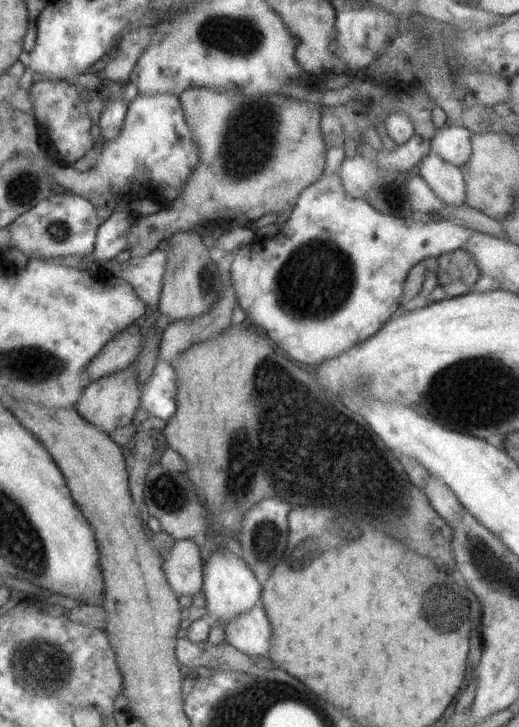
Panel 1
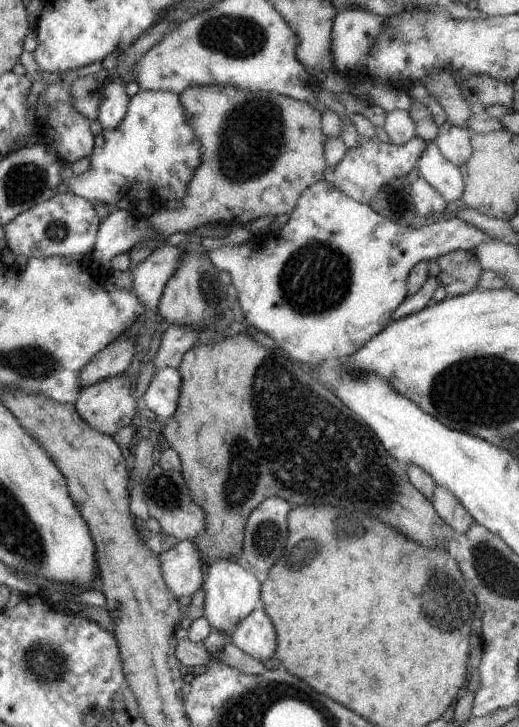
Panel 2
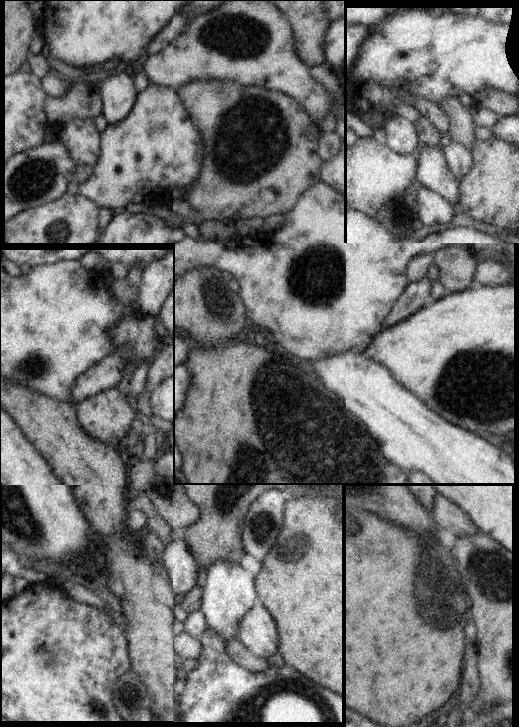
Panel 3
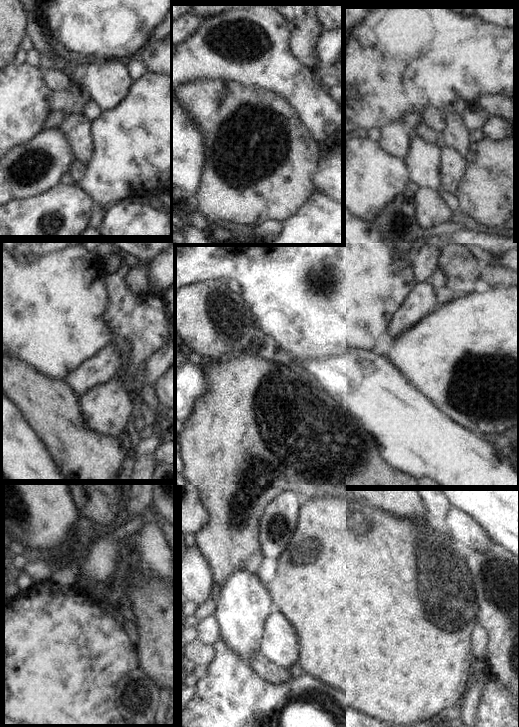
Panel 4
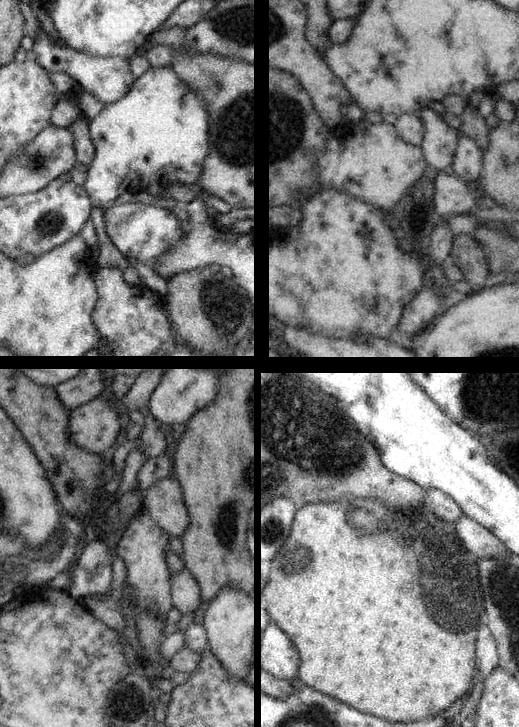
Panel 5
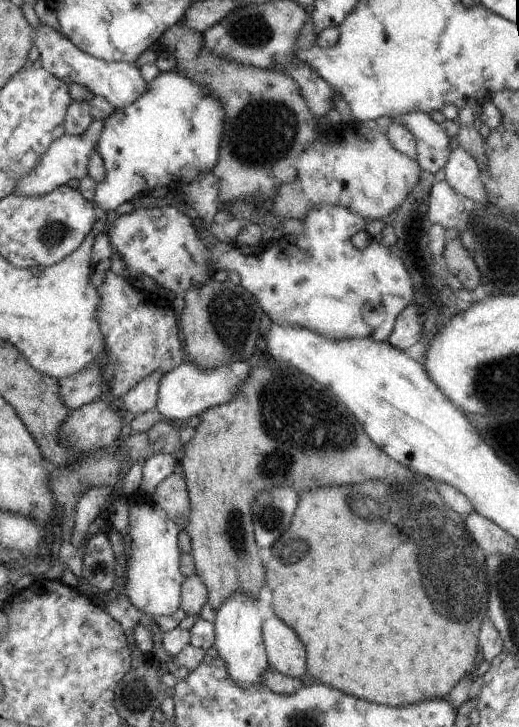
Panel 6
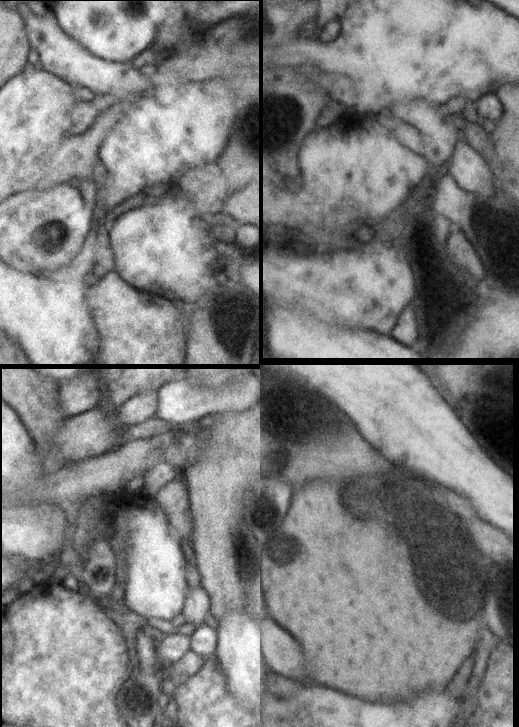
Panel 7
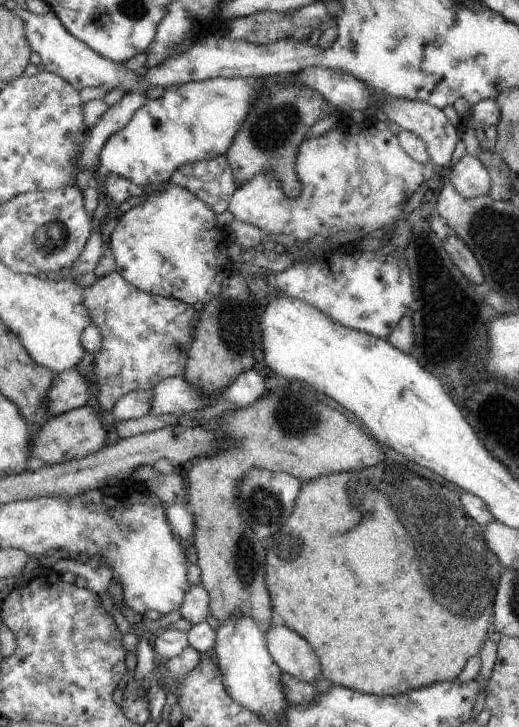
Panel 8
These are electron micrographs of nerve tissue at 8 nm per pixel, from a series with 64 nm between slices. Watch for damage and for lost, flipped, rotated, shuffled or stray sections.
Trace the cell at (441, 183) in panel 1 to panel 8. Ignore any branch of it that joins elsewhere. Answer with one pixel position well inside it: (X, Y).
(428, 122)

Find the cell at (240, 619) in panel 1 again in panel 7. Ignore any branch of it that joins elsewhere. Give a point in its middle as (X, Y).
(283, 655)

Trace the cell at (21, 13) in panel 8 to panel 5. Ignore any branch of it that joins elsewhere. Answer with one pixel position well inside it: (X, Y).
(109, 78)

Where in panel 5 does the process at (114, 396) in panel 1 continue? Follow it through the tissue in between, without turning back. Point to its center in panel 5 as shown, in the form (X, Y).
(93, 426)

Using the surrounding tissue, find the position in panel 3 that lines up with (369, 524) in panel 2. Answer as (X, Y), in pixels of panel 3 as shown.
(362, 524)

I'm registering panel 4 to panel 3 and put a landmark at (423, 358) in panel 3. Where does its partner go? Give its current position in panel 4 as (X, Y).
(426, 360)

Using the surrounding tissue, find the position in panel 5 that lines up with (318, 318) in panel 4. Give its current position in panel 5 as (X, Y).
(324, 306)

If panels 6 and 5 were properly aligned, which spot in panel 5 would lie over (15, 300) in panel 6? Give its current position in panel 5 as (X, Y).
(9, 292)

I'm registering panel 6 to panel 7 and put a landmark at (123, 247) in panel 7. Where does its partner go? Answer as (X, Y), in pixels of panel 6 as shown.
(124, 247)

